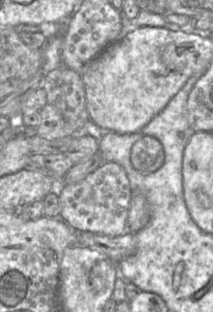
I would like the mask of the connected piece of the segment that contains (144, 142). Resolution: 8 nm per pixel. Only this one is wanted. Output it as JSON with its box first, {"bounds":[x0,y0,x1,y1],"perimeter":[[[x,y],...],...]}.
{"bounds":[130,135,165,176],"perimeter":[[[144,135],[132,146],[130,160],[139,175],[151,176],[162,169],[165,152],[158,139]]]}

